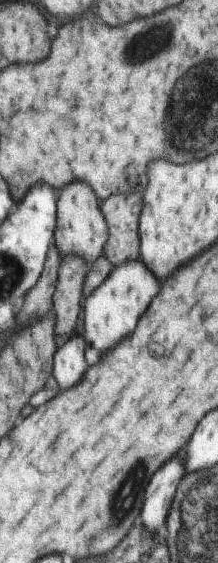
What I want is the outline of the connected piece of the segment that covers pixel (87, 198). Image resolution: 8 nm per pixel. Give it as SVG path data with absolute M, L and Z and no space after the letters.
M85 183L67 185L59 193L61 193L61 201L57 201L56 245L53 248L61 259L66 256L76 256L86 265L92 266L108 241L108 225L99 213L97 199Z

